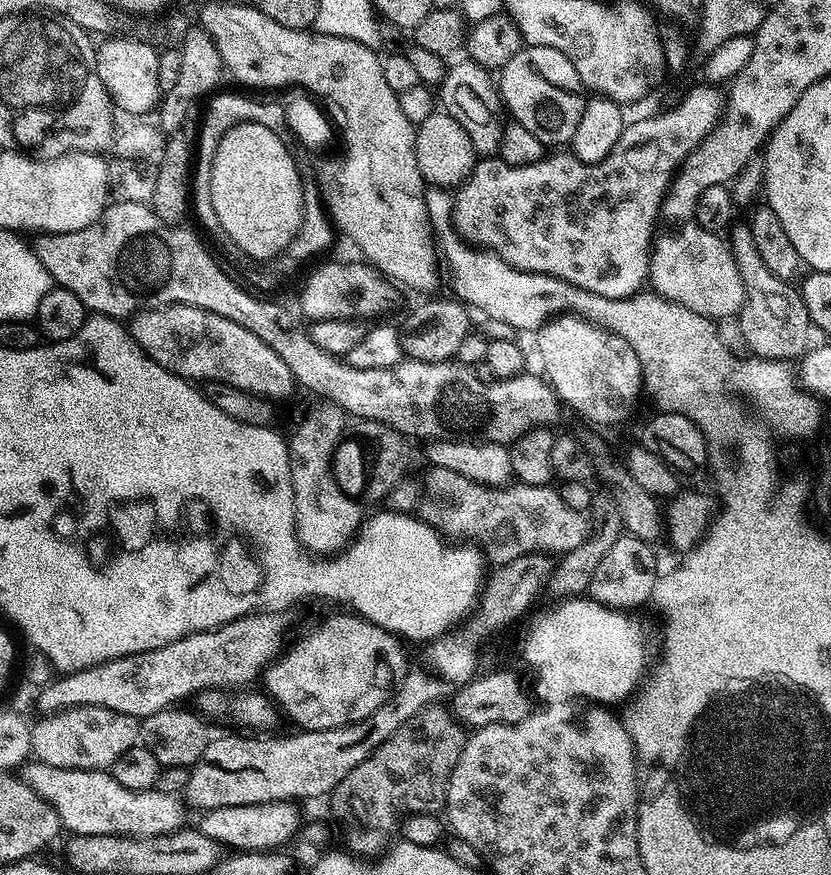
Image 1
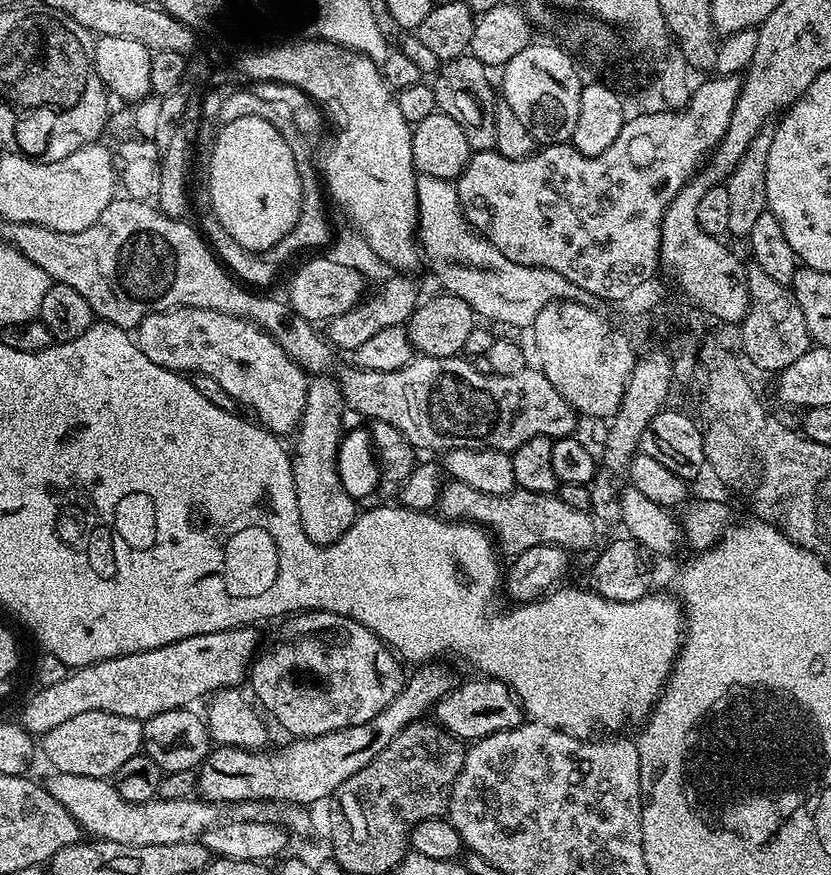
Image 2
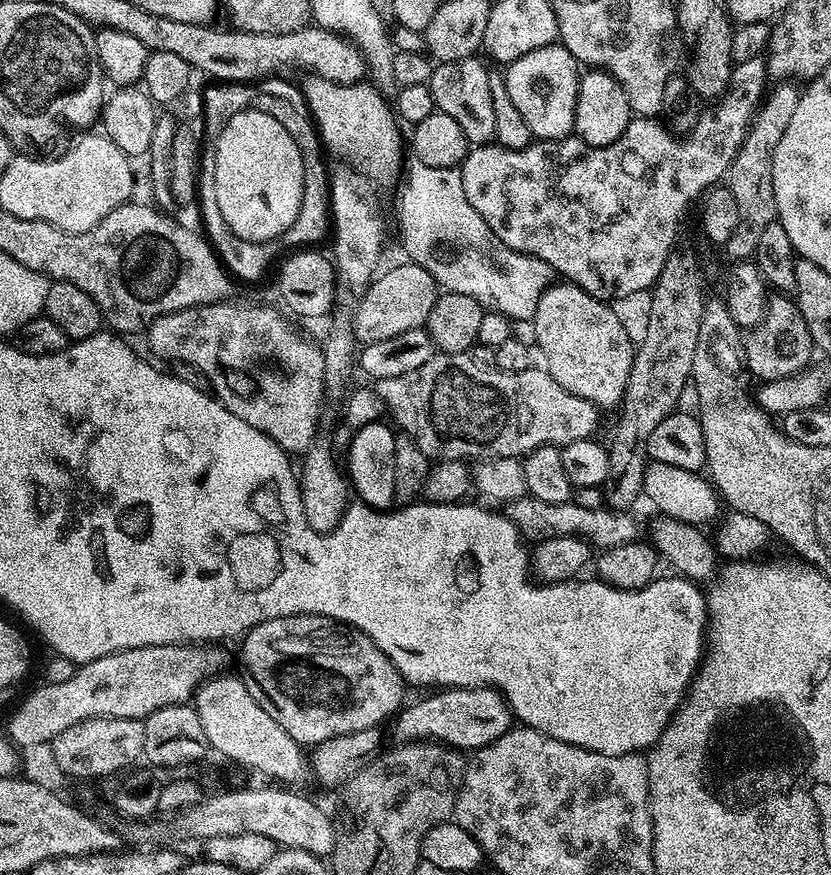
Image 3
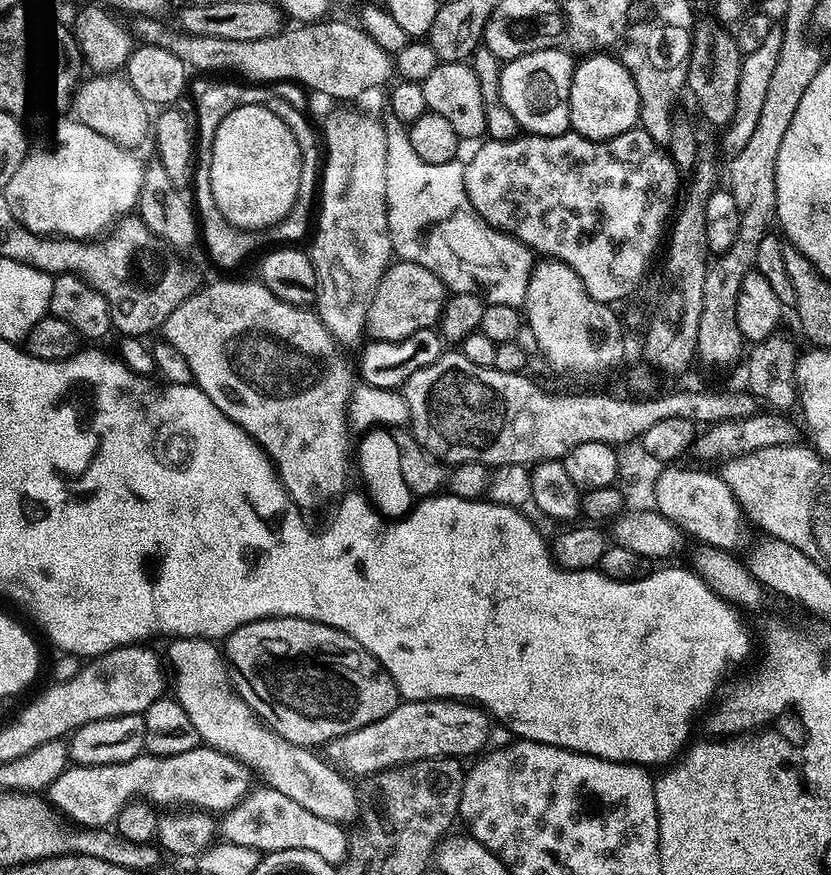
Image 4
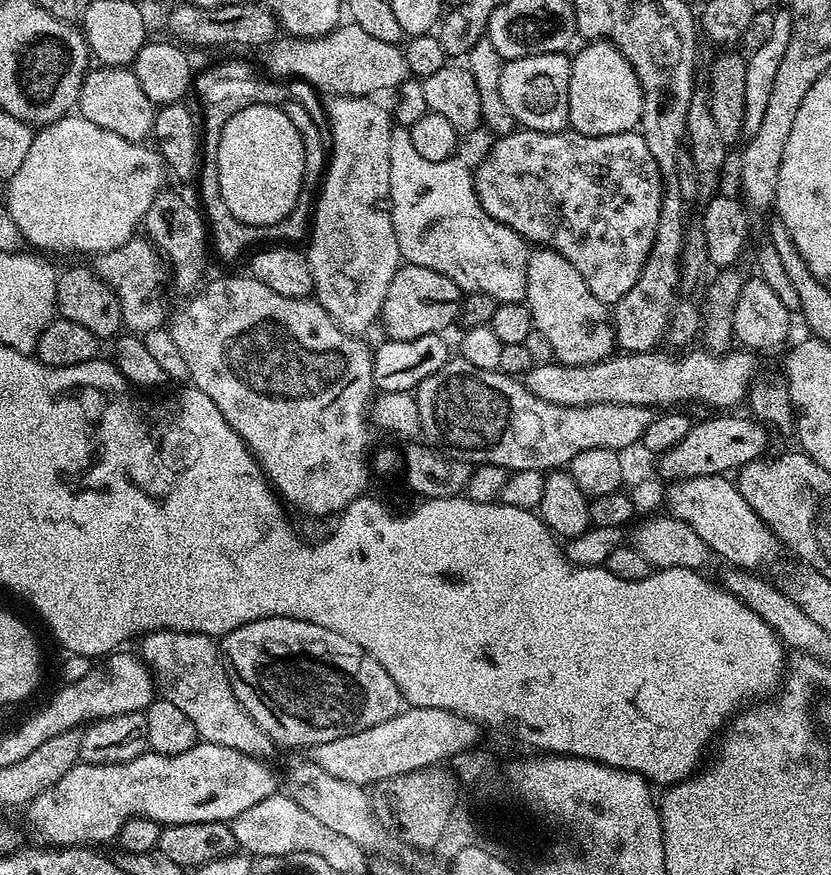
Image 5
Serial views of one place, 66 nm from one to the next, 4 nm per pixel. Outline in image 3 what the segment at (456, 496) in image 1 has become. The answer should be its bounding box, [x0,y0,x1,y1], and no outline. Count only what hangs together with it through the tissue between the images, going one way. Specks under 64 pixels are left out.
[506,495,640,550]

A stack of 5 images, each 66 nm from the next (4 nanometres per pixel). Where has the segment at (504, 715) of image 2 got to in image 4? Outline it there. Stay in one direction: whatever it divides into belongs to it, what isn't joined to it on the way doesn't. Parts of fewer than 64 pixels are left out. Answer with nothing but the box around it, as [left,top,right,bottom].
[326,700,493,778]

